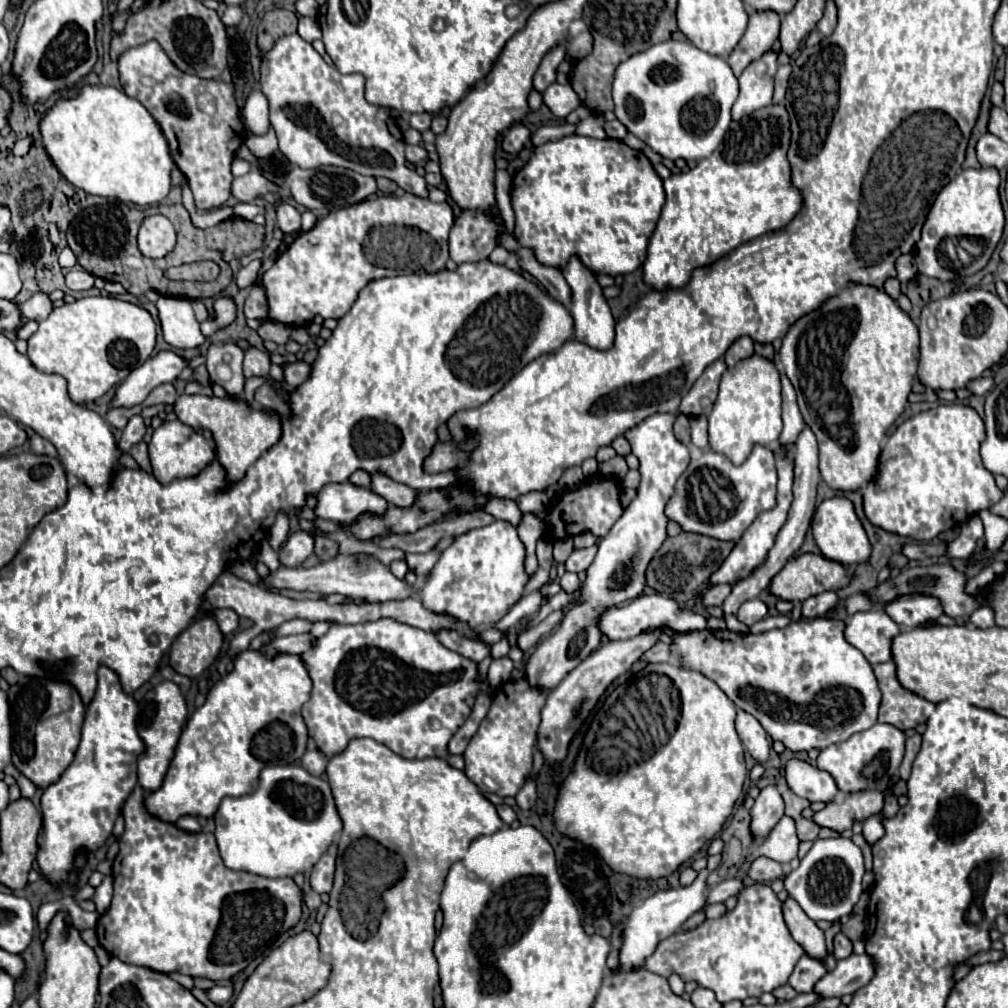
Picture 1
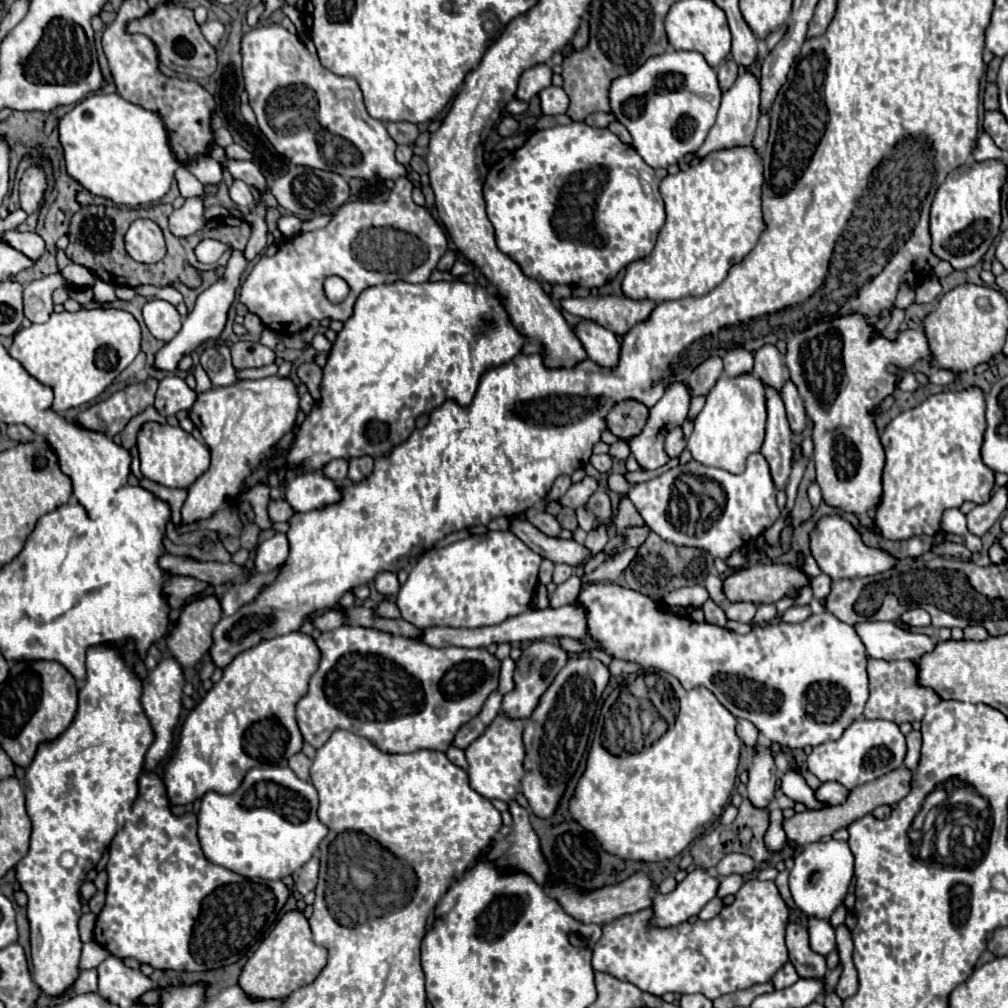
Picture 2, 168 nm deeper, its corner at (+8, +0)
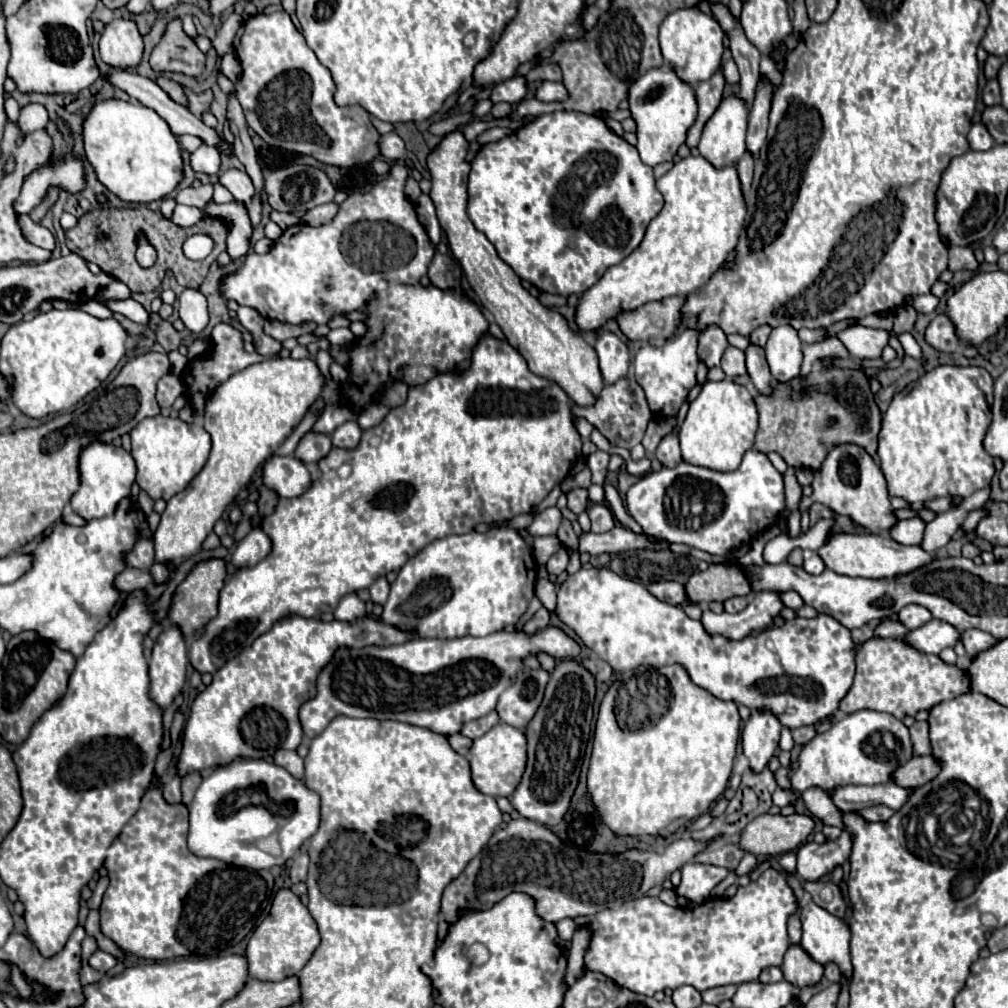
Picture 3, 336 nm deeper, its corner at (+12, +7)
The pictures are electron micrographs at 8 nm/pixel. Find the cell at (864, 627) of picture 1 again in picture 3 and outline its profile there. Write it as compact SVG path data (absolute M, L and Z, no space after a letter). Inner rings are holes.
M932 619L930 623L918 627L918 629L910 629L906 631L904 635L898 637L902 643L918 649L920 653L932 653L932 655L938 655L944 647L952 647L958 639L960 639L960 633L948 625L948 623L942 623L938 619Z

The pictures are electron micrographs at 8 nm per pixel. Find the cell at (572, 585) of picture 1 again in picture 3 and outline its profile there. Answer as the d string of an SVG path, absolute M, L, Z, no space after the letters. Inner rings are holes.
M558 549L558 551L550 557L550 561L546 563L546 569L548 569L550 575L560 575L560 573L564 573L566 565L568 565L568 553L566 553L564 549Z

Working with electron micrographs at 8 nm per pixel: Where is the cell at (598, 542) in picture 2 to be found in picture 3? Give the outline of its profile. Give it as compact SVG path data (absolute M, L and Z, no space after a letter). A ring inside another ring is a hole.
M604 503L592 505L588 509L588 515L590 515L590 521L592 521L592 533L606 533L614 527L614 515L612 515L610 507L604 505Z

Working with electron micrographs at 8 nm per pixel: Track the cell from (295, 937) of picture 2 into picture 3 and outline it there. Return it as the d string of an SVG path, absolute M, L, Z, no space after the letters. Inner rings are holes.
M282 889L274 897L270 915L258 925L258 929L248 941L246 947L248 975L260 981L282 981L286 977L292 977L310 961L318 943L320 933L316 929L310 911L290 889Z

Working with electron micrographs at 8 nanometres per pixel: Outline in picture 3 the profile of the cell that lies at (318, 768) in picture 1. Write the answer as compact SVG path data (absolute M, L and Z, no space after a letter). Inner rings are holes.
M286 749L276 751L274 763L280 765L280 767L284 767L296 779L302 779L304 777L304 759L296 751L286 751Z

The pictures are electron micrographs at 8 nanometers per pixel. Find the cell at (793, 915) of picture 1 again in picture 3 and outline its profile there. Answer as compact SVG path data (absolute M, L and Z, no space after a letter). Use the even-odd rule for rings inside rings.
M790 945L784 955L782 971L786 981L804 987L818 983L822 979L824 967L820 963L814 963L814 959L810 959L810 955L806 955L806 951L800 945Z

